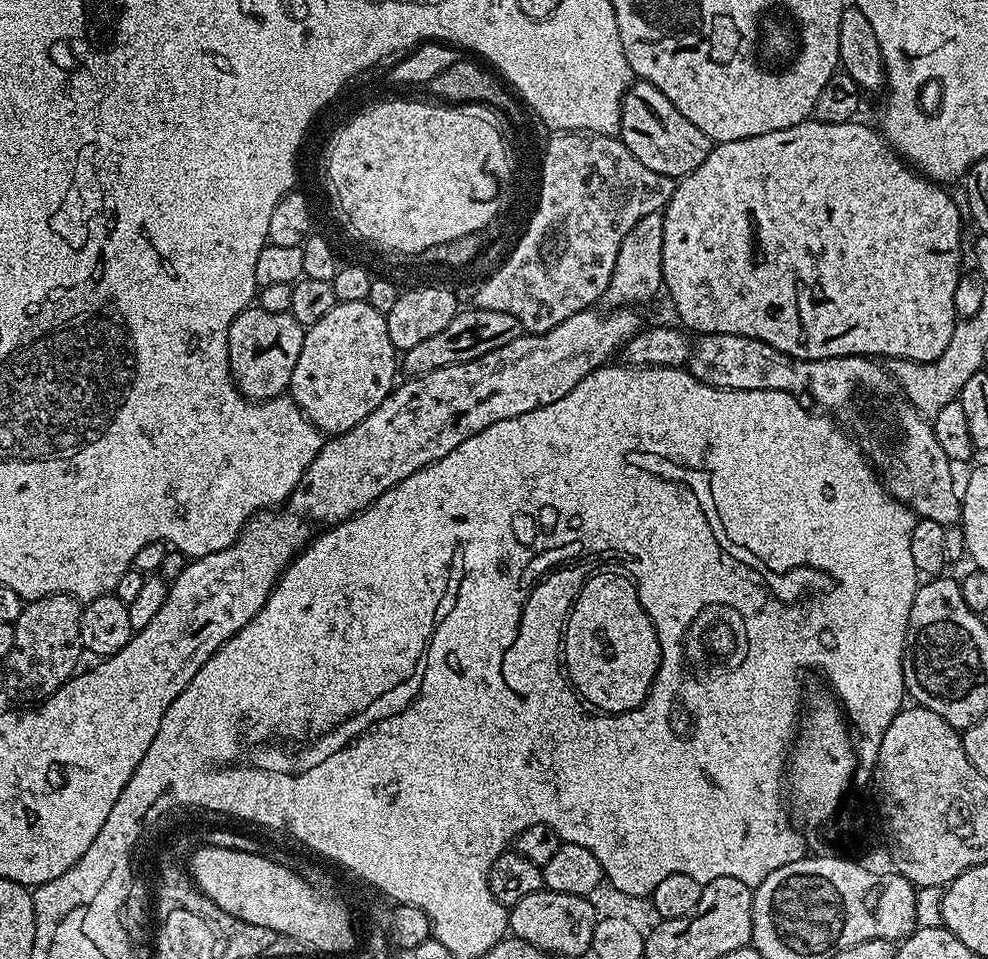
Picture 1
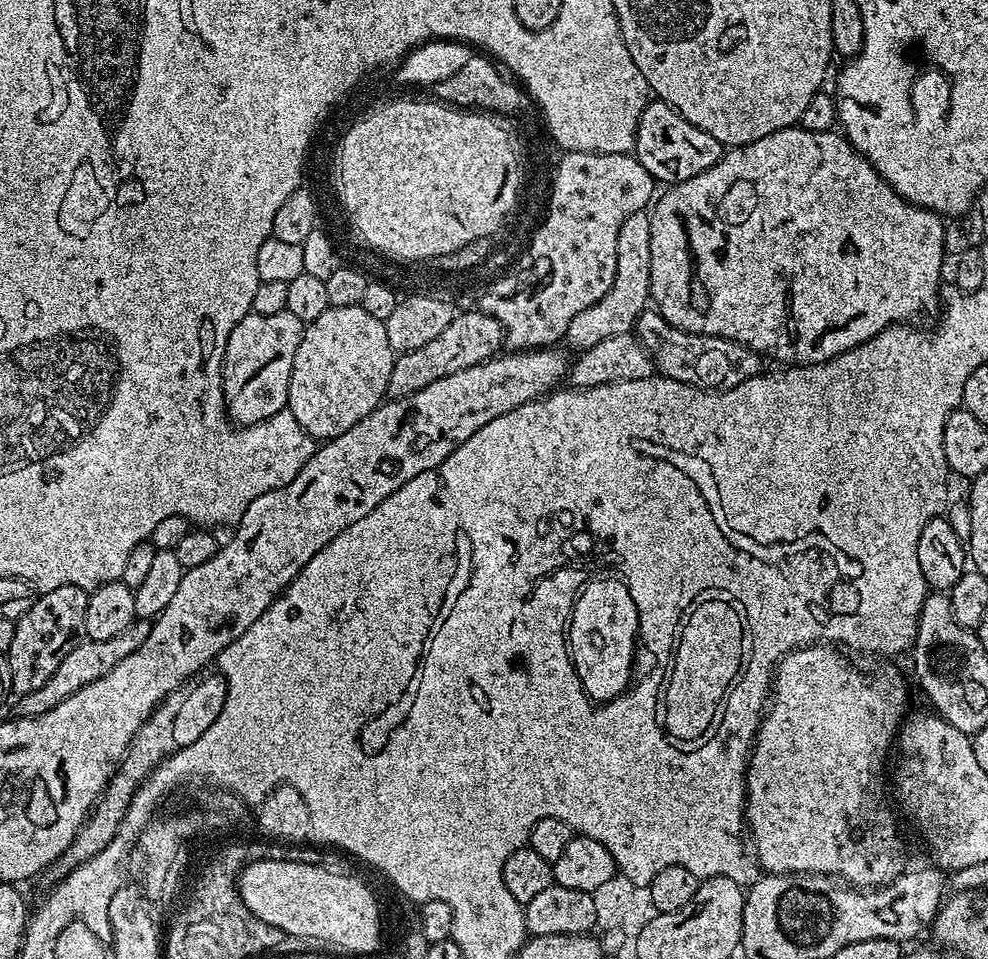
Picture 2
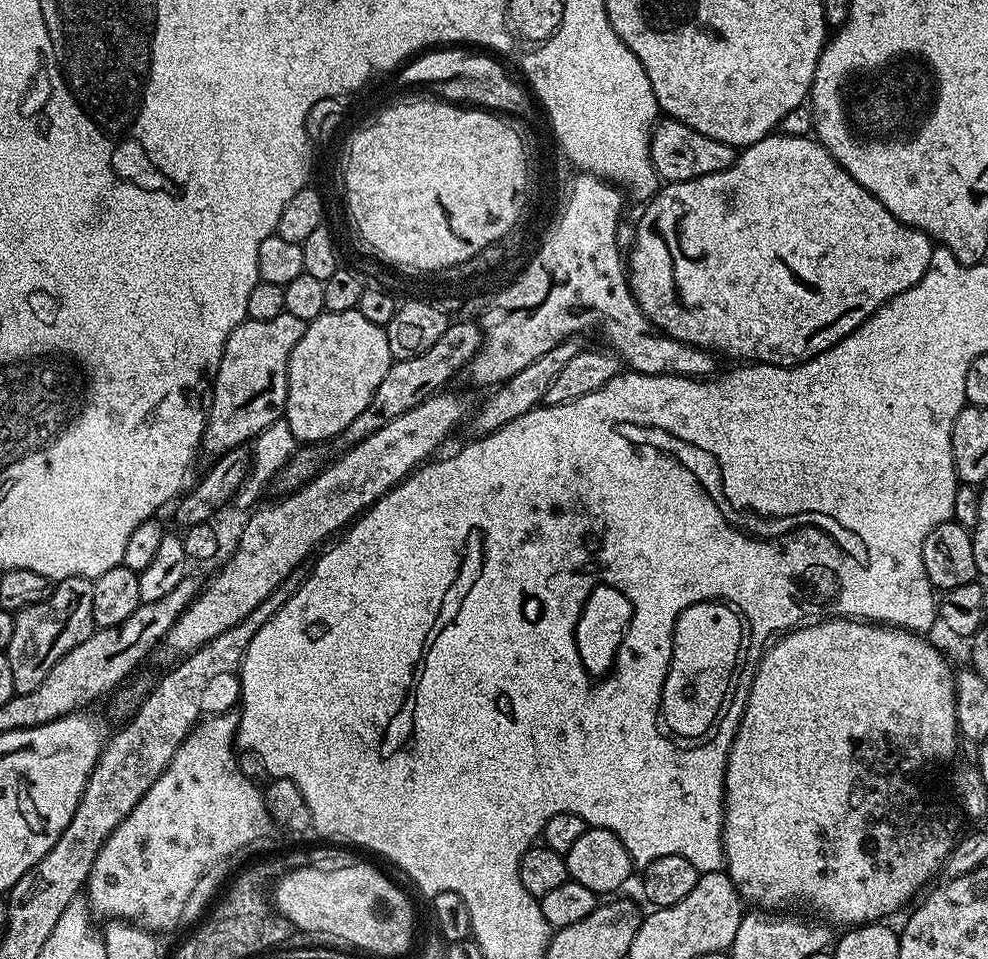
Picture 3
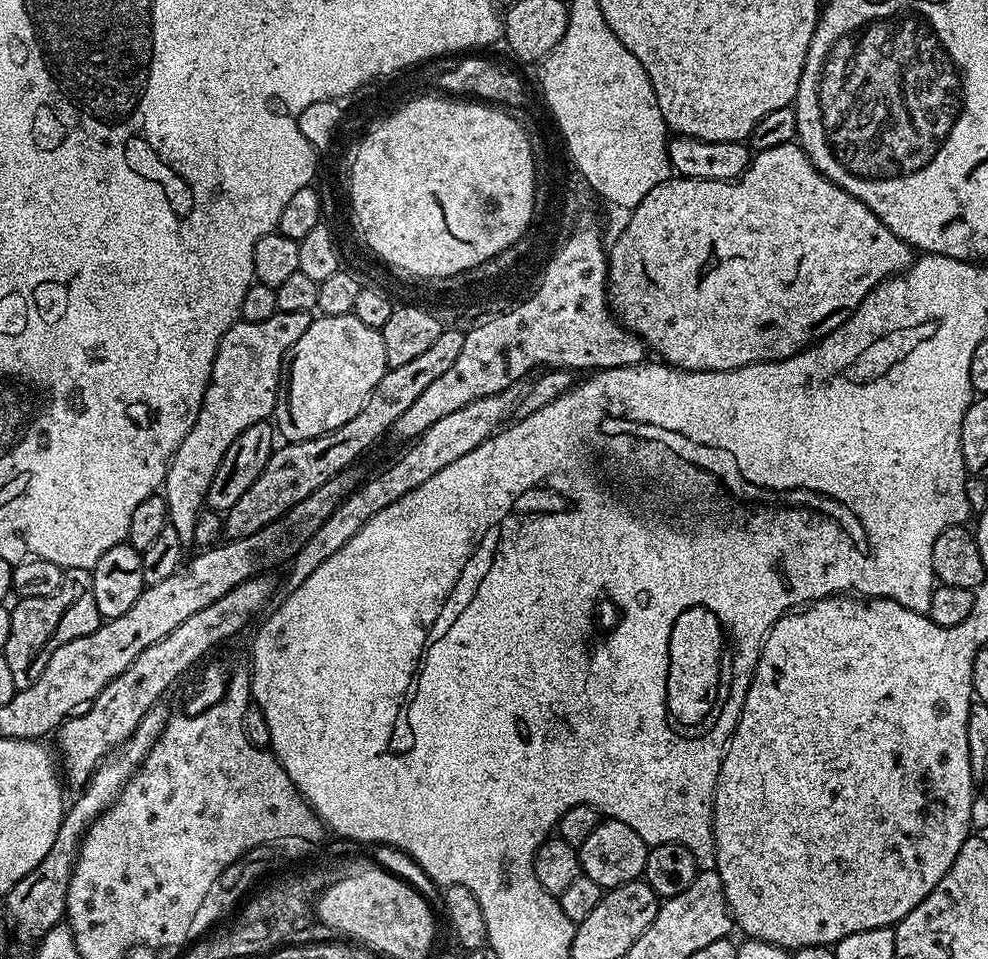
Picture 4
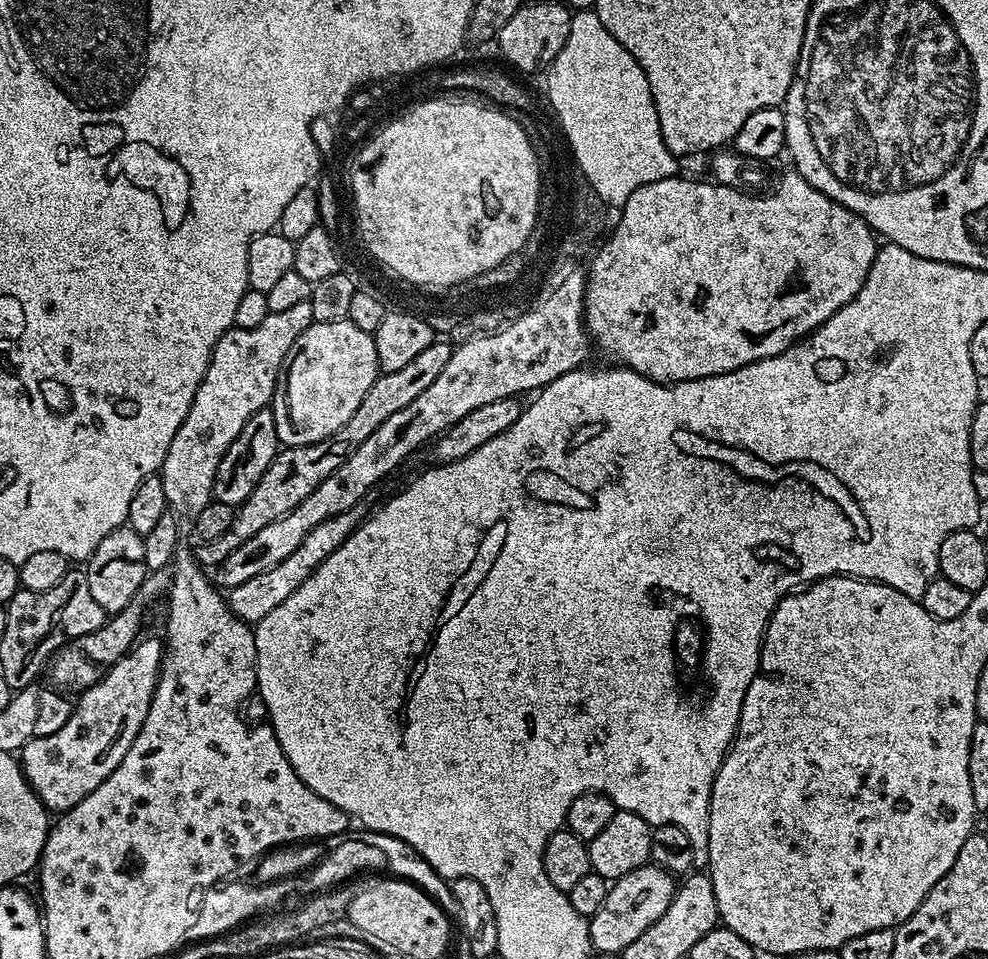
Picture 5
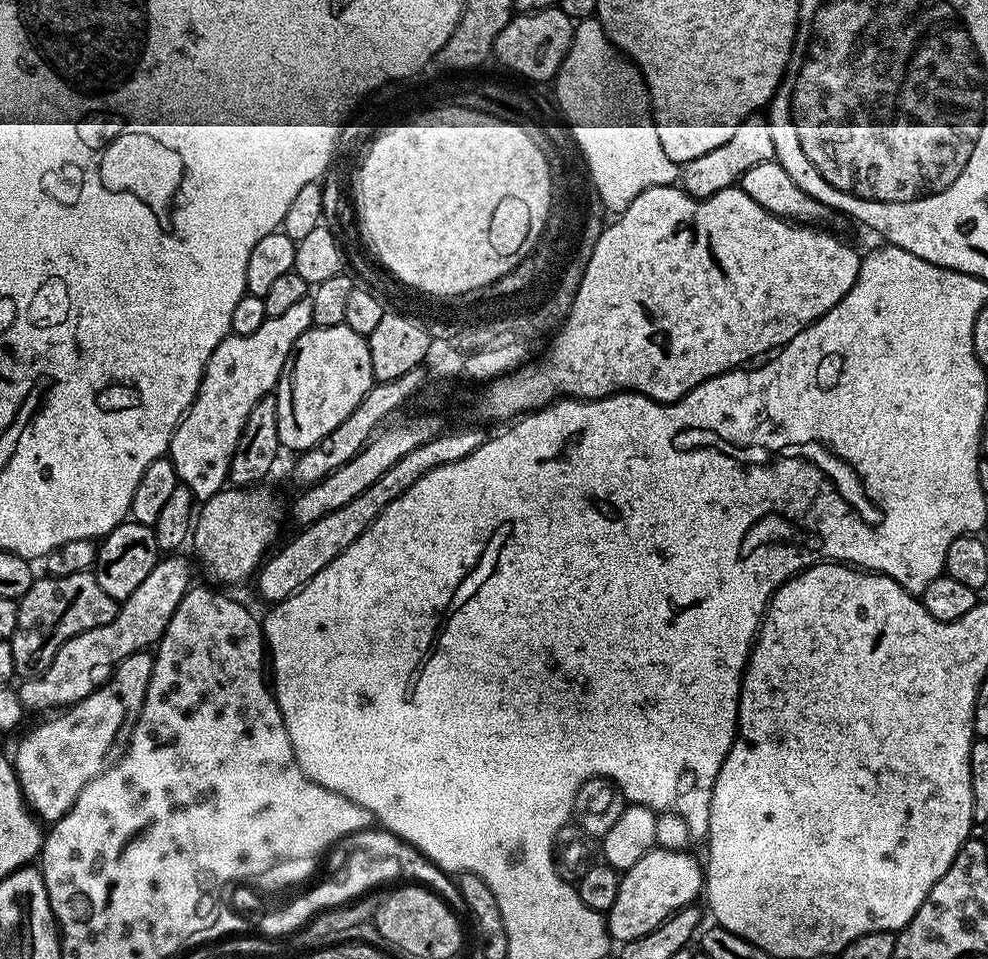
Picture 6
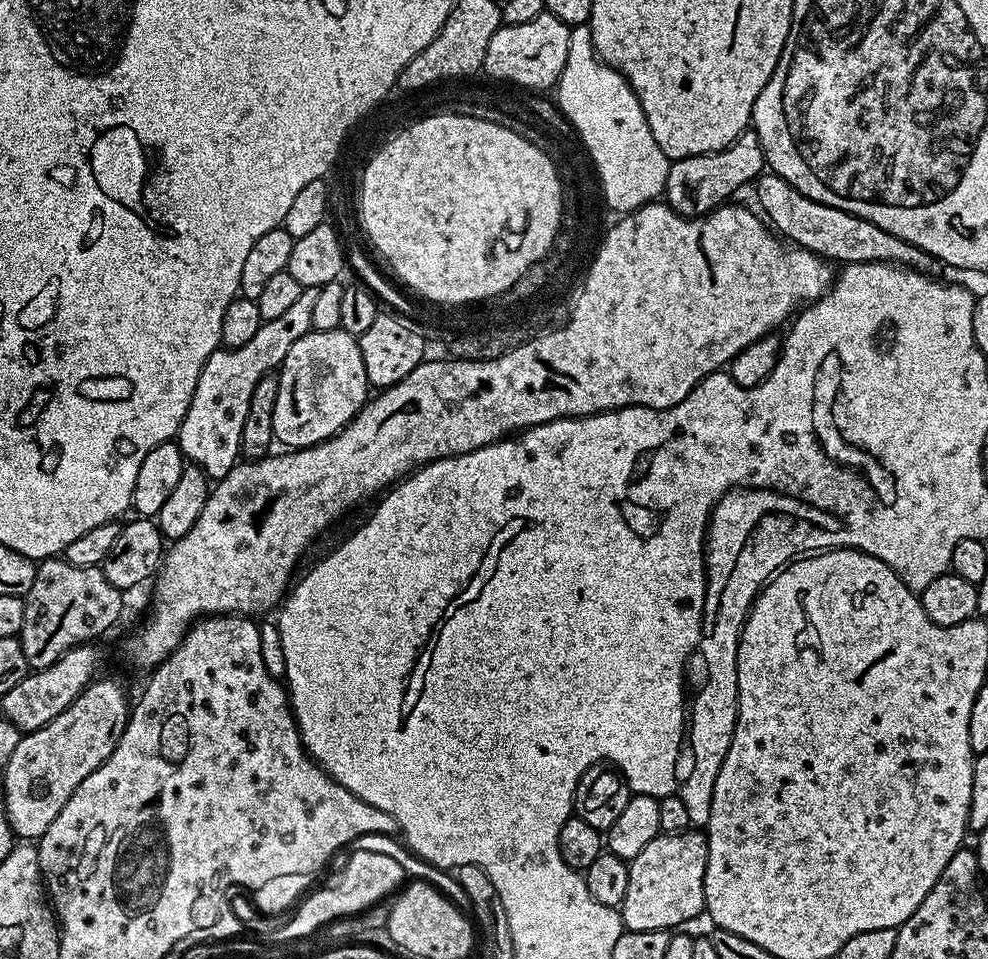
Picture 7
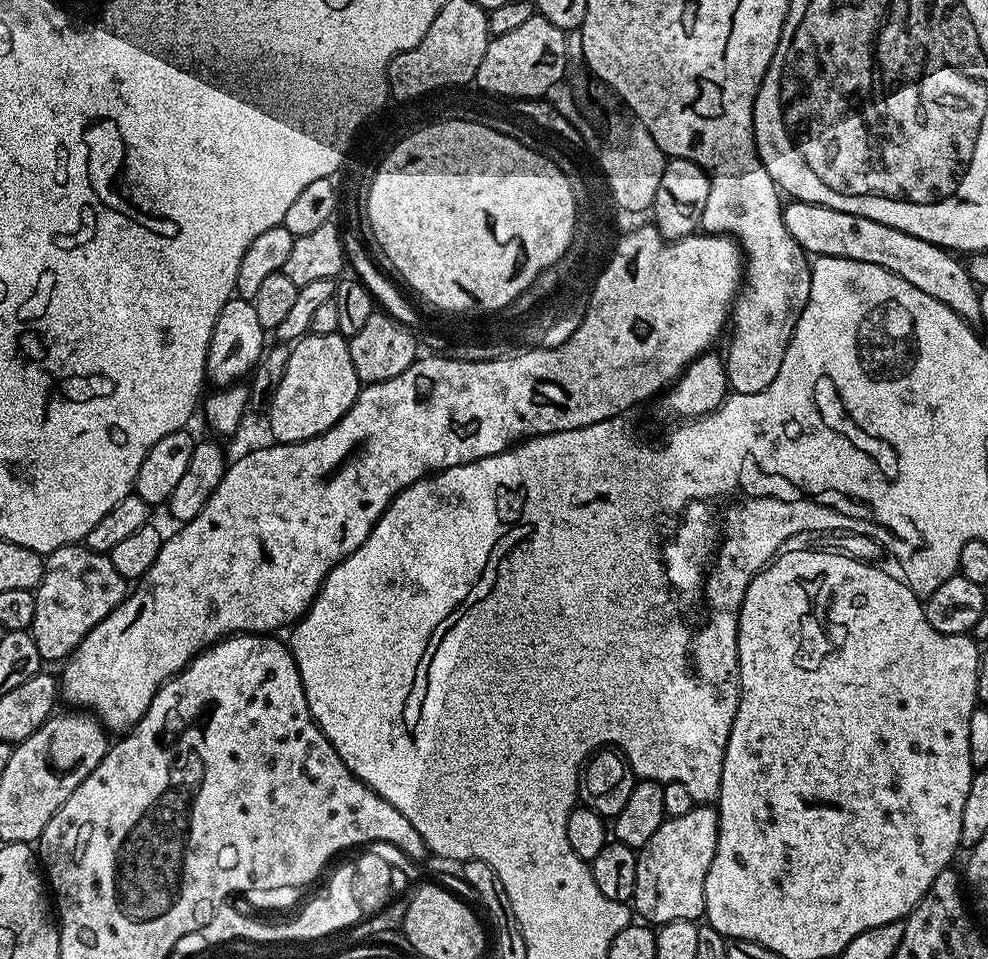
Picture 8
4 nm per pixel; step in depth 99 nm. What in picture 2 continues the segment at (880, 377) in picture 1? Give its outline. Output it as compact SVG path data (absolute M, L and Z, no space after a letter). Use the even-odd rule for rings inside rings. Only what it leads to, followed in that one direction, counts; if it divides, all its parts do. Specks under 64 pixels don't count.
M645 310L640 315L634 335L651 354L659 375L669 376L674 382L689 384L707 392L725 392L737 388L742 382L761 375L766 368L765 357L748 345L721 336L703 336L678 330L670 326L670 322L662 319L655 310Z

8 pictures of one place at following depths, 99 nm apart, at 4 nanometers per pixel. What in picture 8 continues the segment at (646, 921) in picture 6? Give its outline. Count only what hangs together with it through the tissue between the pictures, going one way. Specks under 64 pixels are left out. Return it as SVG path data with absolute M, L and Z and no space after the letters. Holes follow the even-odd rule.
M694 806L690 810L690 814L682 814L679 818L673 816L667 817L662 826L658 826L658 830L654 830L650 842L646 842L646 846L639 849L636 853L636 861L638 862L638 874L634 877L634 894L630 901L631 907L636 907L636 912L641 921L647 922L652 926L659 926L666 922L678 922L679 920L699 921L704 916L704 887L706 886L706 874L710 870L710 862L714 862L714 850L718 846L718 830L720 829L720 814L715 807L712 806Z

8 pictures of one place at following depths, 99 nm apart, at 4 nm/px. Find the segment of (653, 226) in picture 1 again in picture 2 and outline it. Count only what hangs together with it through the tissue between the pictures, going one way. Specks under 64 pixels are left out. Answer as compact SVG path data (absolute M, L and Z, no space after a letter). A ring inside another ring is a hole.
M647 211L635 212L618 226L618 250L614 262L614 282L610 290L594 306L582 310L566 326L563 343L579 354L590 350L605 338L614 338L614 334L626 334L636 327L638 318L649 307L650 297L650 215Z

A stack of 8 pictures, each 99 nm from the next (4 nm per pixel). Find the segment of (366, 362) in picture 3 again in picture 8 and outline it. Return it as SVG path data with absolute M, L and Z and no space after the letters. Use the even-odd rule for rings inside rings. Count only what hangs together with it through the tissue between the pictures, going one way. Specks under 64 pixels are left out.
M340 333L309 334L301 336L291 345L292 353L284 364L284 373L274 385L274 391L280 395L280 402L322 402L322 430L330 430L354 406L362 387L358 374L354 371L354 362L350 359L350 346Z

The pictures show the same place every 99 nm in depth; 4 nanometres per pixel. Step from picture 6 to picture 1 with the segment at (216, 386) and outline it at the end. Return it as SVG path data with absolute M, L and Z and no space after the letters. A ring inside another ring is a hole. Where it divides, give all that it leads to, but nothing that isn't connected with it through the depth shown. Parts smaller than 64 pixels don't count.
M249 306L228 328L228 369L232 371L232 380L236 389L247 400L273 400L275 396L283 396L289 391L294 374L294 365L298 363L298 354L302 354L305 325L299 324L291 312L270 314L270 310L262 310L259 306Z

